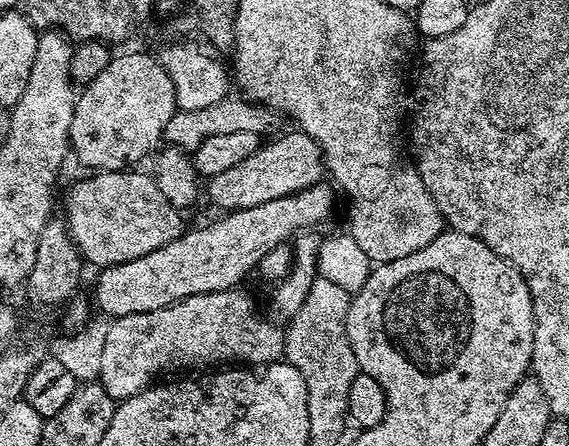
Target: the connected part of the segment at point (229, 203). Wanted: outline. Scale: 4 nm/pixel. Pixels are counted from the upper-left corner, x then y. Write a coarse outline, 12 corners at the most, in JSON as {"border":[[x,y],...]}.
{"border":[[299,131],[207,178],[220,211],[321,184],[324,152]]}

